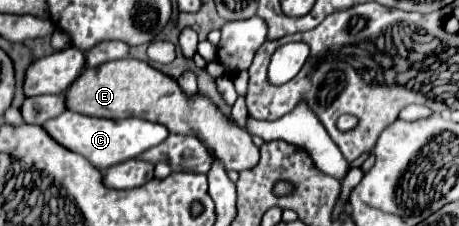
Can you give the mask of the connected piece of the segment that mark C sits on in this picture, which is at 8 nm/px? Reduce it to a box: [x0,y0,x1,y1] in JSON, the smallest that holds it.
[43,111,169,171]

